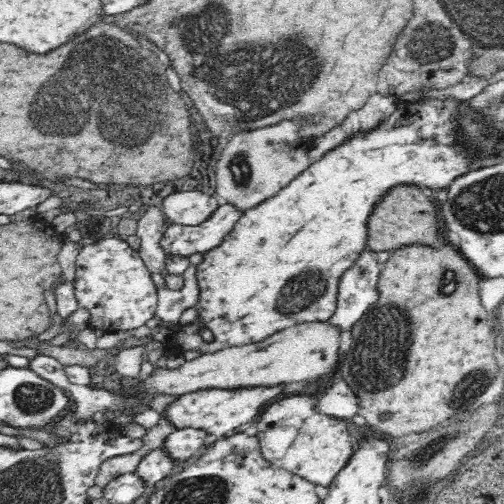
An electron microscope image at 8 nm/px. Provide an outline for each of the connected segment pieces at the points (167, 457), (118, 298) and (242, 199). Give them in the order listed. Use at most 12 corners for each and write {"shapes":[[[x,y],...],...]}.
{"shapes":[[[165,445],[144,454],[136,472],[152,485],[177,462]],[[124,238],[80,251],[75,293],[106,333],[146,327],[159,287]],[[280,122],[236,134],[216,198],[248,213],[306,170],[312,142]]]}

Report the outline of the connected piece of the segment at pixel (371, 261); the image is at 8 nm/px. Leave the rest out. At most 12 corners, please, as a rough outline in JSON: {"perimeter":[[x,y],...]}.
{"perimeter":[[364,251],[339,284],[326,322],[352,331],[374,304],[382,265]]}

